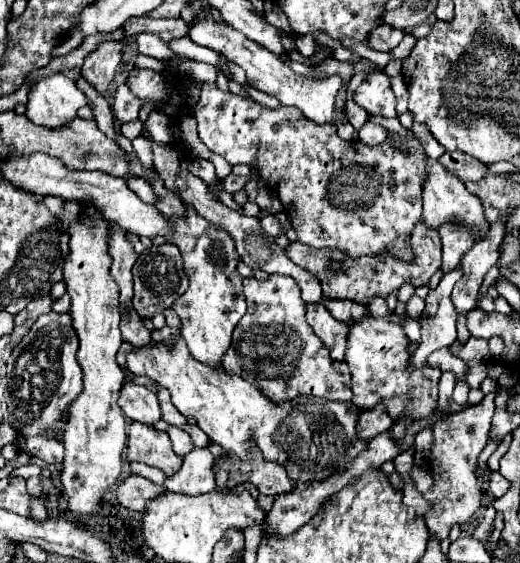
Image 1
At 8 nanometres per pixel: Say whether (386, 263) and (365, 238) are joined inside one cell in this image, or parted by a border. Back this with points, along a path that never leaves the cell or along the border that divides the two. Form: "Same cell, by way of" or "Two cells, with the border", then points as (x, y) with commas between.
Two cells, with the border (327, 247), (339, 248), (356, 258), (389, 252), (399, 257), (399, 259), (412, 261), (413, 252), (408, 245), (412, 232)

